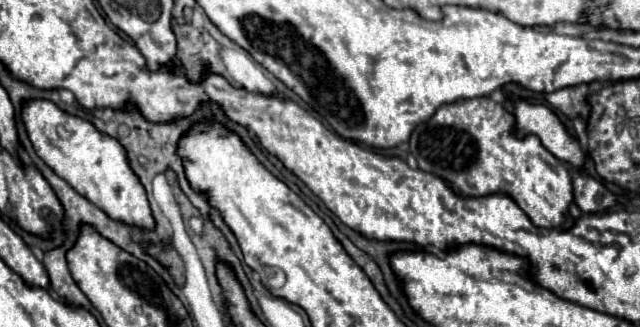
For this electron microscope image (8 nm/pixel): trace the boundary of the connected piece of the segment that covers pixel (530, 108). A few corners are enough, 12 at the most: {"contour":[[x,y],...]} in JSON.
{"contour":[[515,102],[517,136],[535,134],[575,168],[585,154],[543,104]]}

